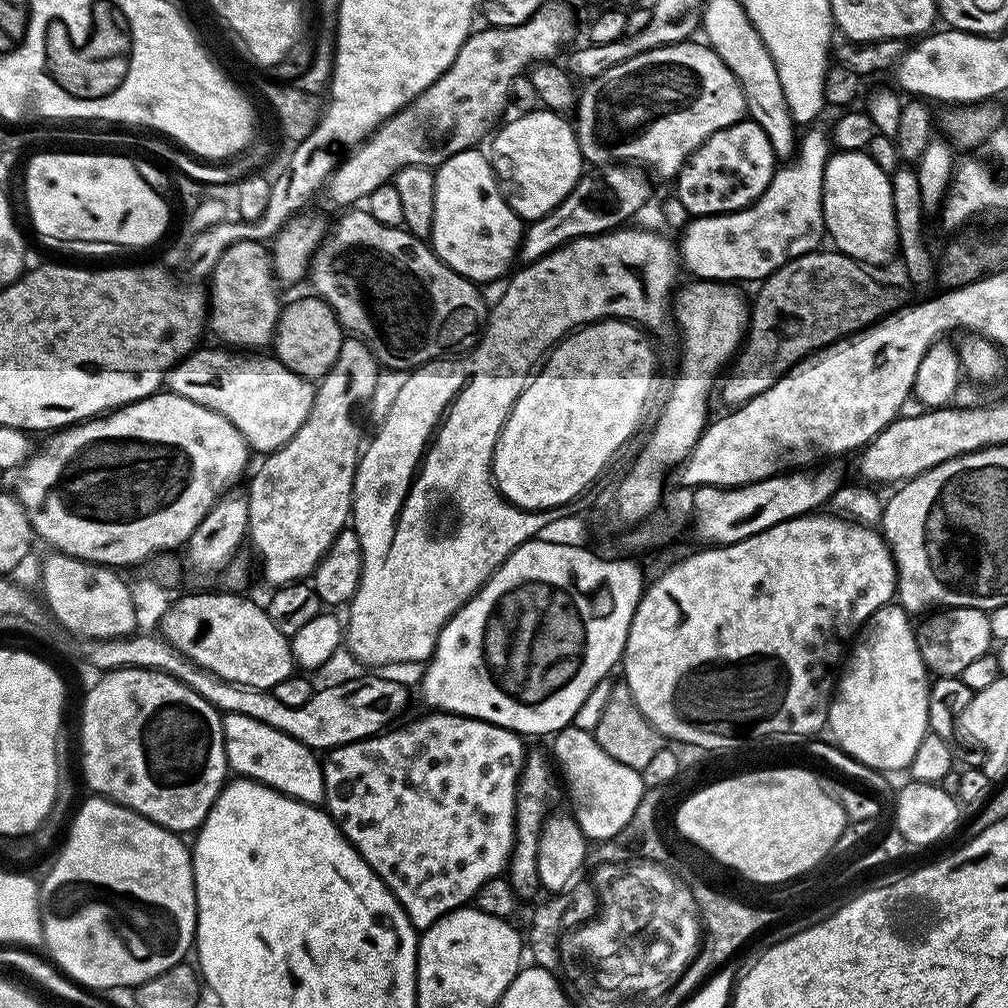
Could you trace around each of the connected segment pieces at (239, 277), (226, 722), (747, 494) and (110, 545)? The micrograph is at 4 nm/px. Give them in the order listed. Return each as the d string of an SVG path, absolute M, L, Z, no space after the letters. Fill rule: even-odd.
M243 240L234 242L218 258L216 269L210 277L212 292L210 288L210 332L217 336L221 345L232 350L264 350L273 343L276 335L276 323L280 321L280 310L282 299L275 271L272 266L271 251L259 240Z
M229 712L222 716L222 738L226 762L237 777L256 780L303 804L323 805L324 765L321 757L298 742L298 738L290 738L290 734L282 734L282 730L274 730L274 726L258 722L258 718L246 718L246 714Z
M824 462L815 470L789 470L781 472L779 476L771 476L762 482L754 482L737 488L715 488L706 486L697 488L692 496L692 524L696 527L696 536L708 546L723 546L742 542L762 530L770 530L770 526L778 526L778 522L786 522L790 518L798 518L815 513L823 509L834 493L842 487L840 468L836 462Z
M157 390L144 400L136 400L132 404L126 404L123 408L115 409L105 415L72 425L70 428L57 431L47 437L48 444L35 449L32 455L20 465L16 476L16 488L14 495L22 502L26 514L32 523L33 533L40 536L49 544L49 549L61 552L67 556L73 556L79 560L88 560L91 564L107 564L117 570L124 570L127 564L140 564L151 561L157 554L168 554L179 546L187 545L190 534L210 514L210 510L216 505L217 500L225 492L235 489L244 471L247 473L248 456L250 449L246 438L222 414L210 410L206 406L198 406L198 402L190 402L190 398L182 398L178 394L167 390Z

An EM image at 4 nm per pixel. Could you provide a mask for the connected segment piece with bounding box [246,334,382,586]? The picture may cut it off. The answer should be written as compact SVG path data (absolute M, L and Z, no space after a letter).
M351 334L345 335L342 346L338 350L338 358L334 358L334 366L330 366L330 370L326 375L320 377L315 385L316 393L314 394L314 406L310 406L310 414L306 418L306 422L302 422L302 426L298 429L298 434L294 434L294 438L290 438L290 442L286 442L286 446L282 446L276 452L267 453L263 457L264 460L260 464L260 469L256 473L251 473L252 481L246 487L246 495L248 497L248 535L247 539L252 540L252 548L256 551L256 556L260 559L260 572L266 579L272 583L272 586L283 586L285 584L294 584L303 581L305 578L311 577L316 567L319 566L320 560L327 551L330 550L331 544L340 531L349 523L352 514L352 487L354 486L354 478L356 477L356 465L362 455L362 443L360 444L360 428L356 425L356 407L363 400L368 400L376 392L376 383L380 380L380 372L382 366L374 358L374 354L364 343L361 342L359 336Z

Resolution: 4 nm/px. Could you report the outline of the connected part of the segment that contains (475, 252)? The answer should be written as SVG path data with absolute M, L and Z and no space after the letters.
M479 147L468 148L465 152L446 158L436 169L436 185L434 186L434 226L430 237L430 247L437 258L446 262L450 270L462 274L468 280L496 280L517 259L520 241L525 225L515 210L506 202L500 193L496 175L492 169L491 159L480 153Z

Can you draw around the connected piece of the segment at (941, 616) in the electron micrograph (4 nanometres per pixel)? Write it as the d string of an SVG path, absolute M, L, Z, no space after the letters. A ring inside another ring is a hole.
M945 607L936 610L933 616L925 615L924 621L919 621L916 628L916 641L918 650L922 654L922 662L928 667L933 677L959 676L974 658L982 658L989 655L990 646L994 641L990 630L990 618L988 612L982 608L958 608ZM928 616L928 617L927 617Z

